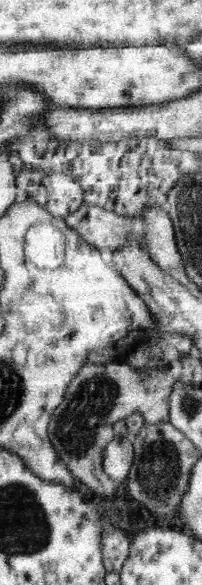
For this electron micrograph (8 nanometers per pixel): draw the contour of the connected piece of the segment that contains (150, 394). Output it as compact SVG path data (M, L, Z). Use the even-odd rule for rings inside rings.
M126 359L103 365L86 365L69 384L62 404L54 411L49 433L59 457L67 463L78 482L97 499L115 501L118 483L105 473L103 455L107 445L114 441L114 426L134 413L142 413L147 424L157 425L171 421L169 398L177 381L178 366L147 372L134 369Z

